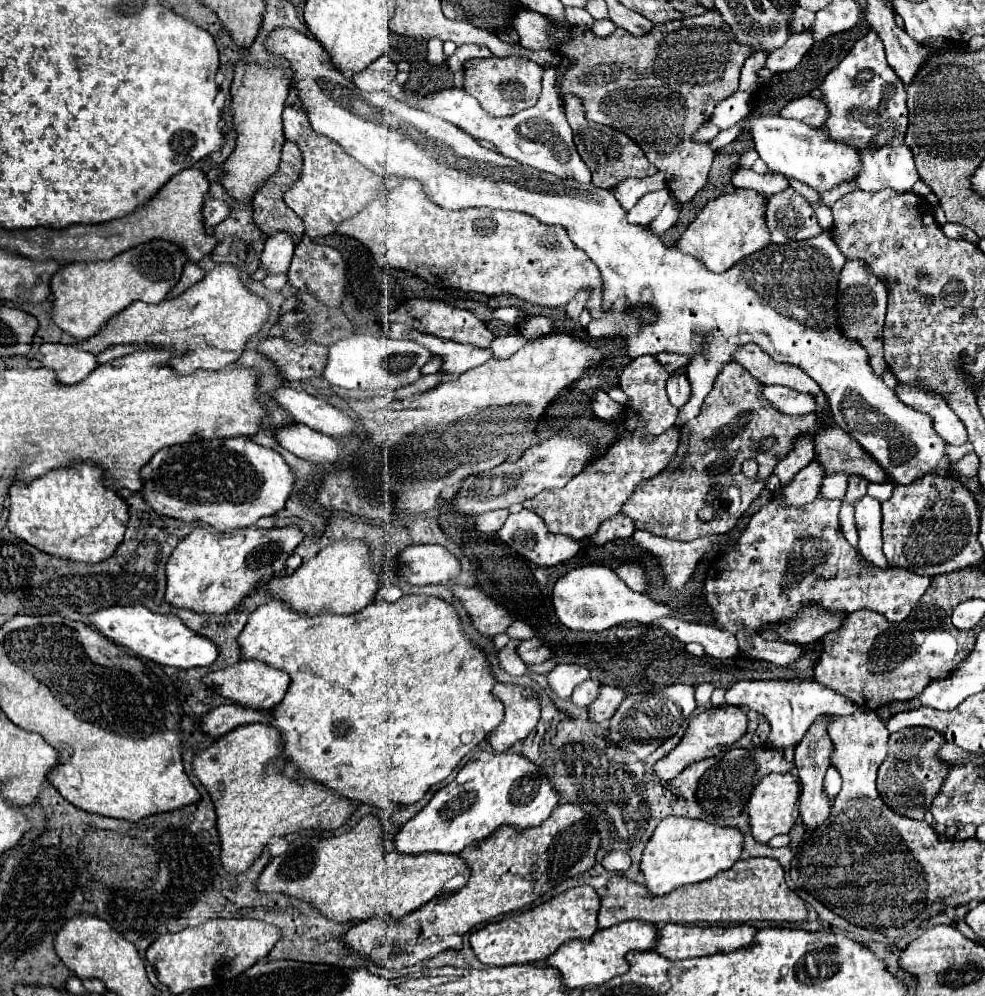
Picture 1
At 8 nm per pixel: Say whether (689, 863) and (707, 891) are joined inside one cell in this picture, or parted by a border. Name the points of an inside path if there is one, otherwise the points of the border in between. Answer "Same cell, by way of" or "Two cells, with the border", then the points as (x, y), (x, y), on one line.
Two cells, with the border (663, 896), (671, 894), (678, 888), (708, 881), (710, 878), (716, 877), (716, 874), (724, 873), (724, 870), (728, 870), (736, 862)

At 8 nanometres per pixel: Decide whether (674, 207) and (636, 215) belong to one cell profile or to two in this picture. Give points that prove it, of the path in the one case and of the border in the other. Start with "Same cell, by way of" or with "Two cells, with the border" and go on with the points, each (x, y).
Two cells, with the border (645, 226), (658, 216), (671, 197)

